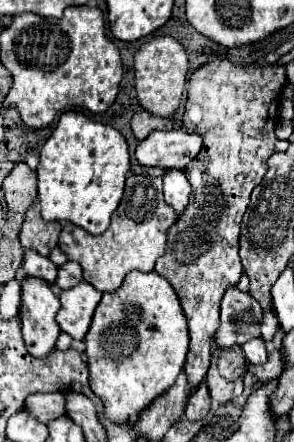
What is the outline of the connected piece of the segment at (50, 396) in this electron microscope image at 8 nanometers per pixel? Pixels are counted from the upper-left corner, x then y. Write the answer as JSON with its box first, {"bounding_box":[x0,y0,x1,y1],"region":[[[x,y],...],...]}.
{"bounding_box":[23,392,65,422],"region":[[[61,392],[29,394],[23,410],[27,410],[27,414],[31,414],[39,422],[49,422],[65,414],[65,398]]]}

